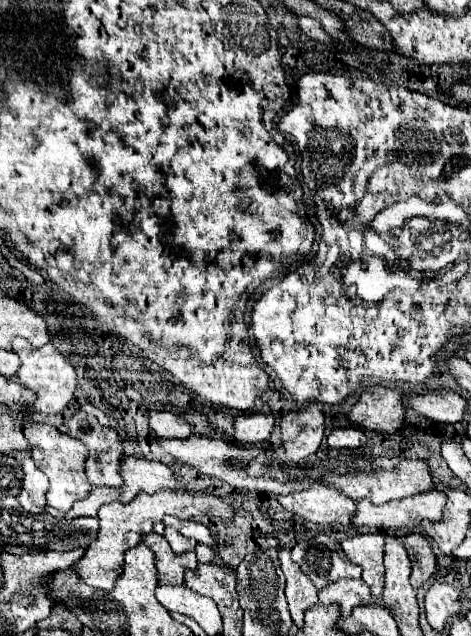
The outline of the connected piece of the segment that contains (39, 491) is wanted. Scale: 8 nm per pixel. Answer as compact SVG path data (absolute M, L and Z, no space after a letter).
M21 456L19 462L21 462L21 472L25 474L23 476L23 490L17 496L19 504L29 514L45 512L45 492L49 488L47 476L33 464L31 456Z

